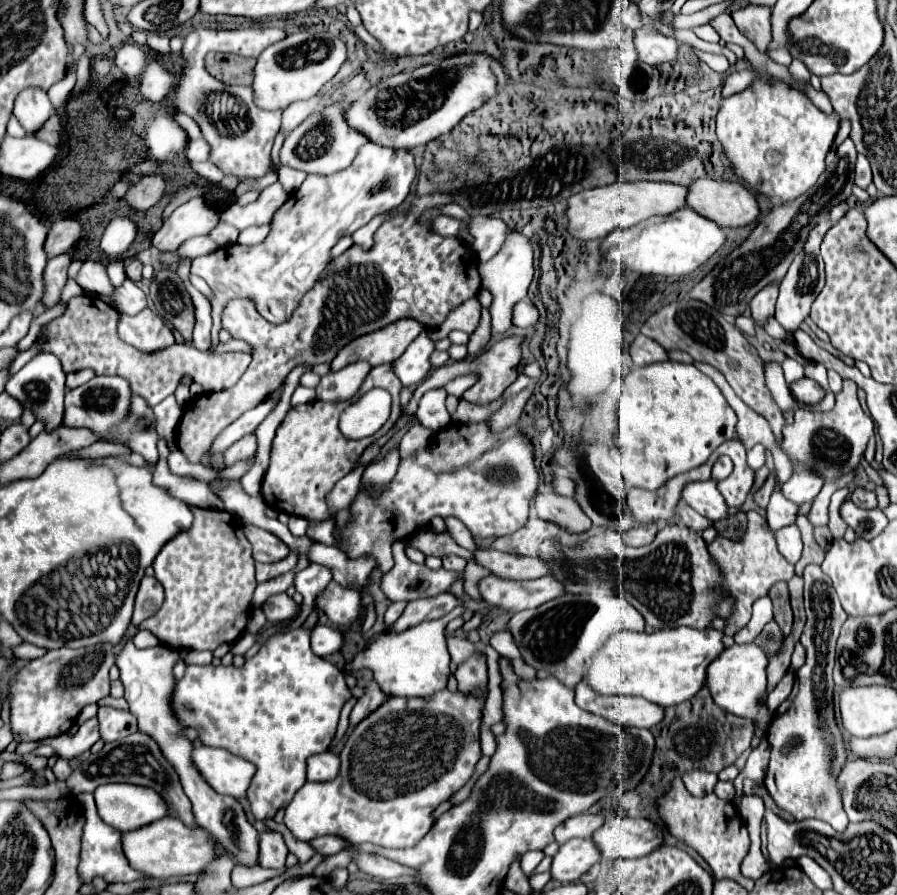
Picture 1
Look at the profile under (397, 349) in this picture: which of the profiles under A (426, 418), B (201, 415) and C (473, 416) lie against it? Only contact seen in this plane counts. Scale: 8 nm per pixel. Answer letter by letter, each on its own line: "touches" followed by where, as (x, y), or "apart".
A: apart
B: touches (378, 330)
C: apart

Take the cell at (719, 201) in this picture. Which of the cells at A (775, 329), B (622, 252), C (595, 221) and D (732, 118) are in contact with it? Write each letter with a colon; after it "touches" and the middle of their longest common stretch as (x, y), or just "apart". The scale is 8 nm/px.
A: apart
B: touches (706, 217)
C: touches (686, 195)
D: touches (747, 188)

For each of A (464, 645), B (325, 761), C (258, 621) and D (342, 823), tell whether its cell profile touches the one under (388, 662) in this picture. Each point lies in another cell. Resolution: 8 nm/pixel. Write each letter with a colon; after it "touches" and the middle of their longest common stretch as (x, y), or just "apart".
A: touches (447, 648)
B: apart
C: apart
D: touches (415, 696)

